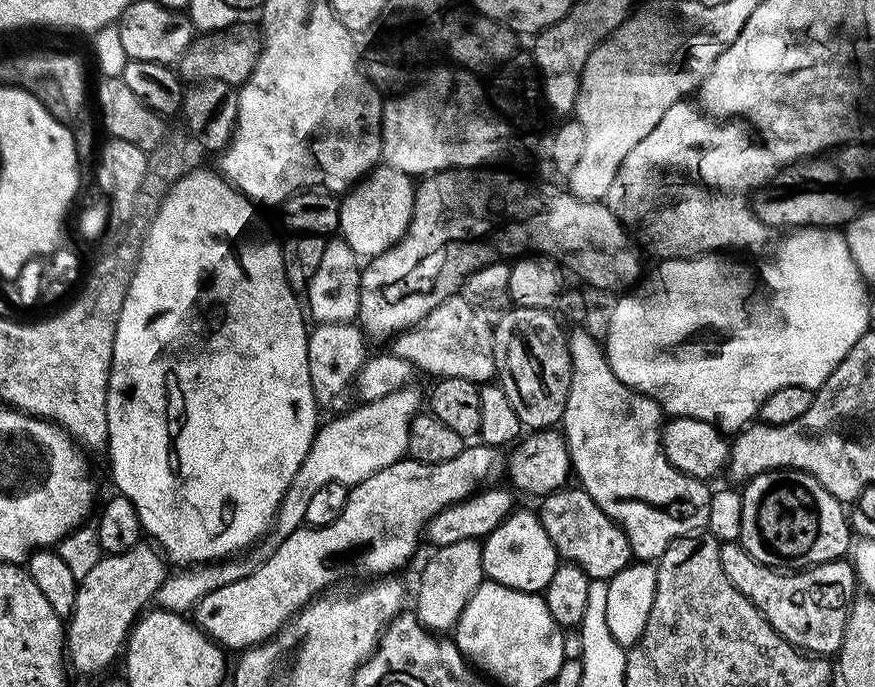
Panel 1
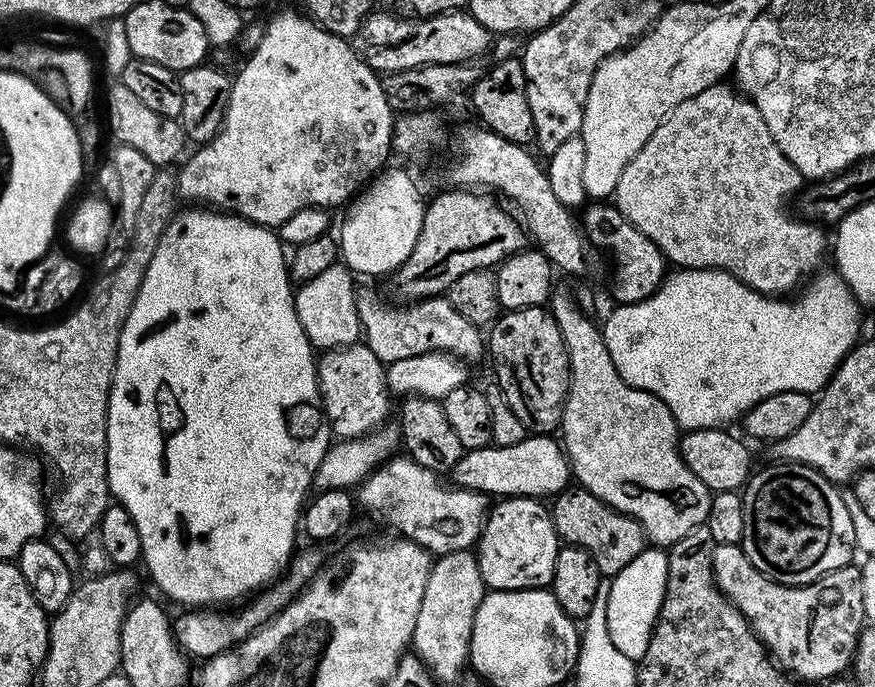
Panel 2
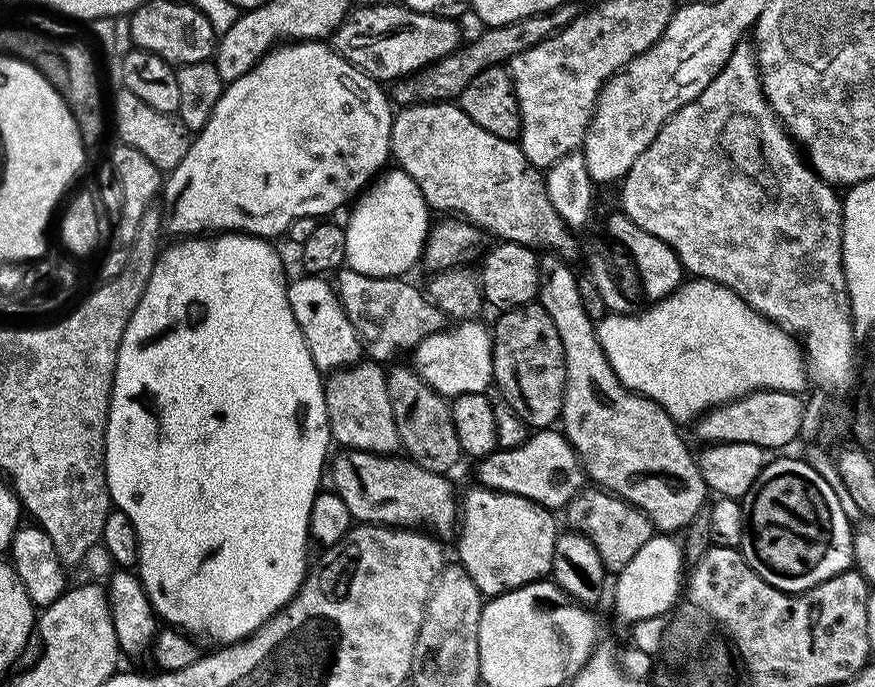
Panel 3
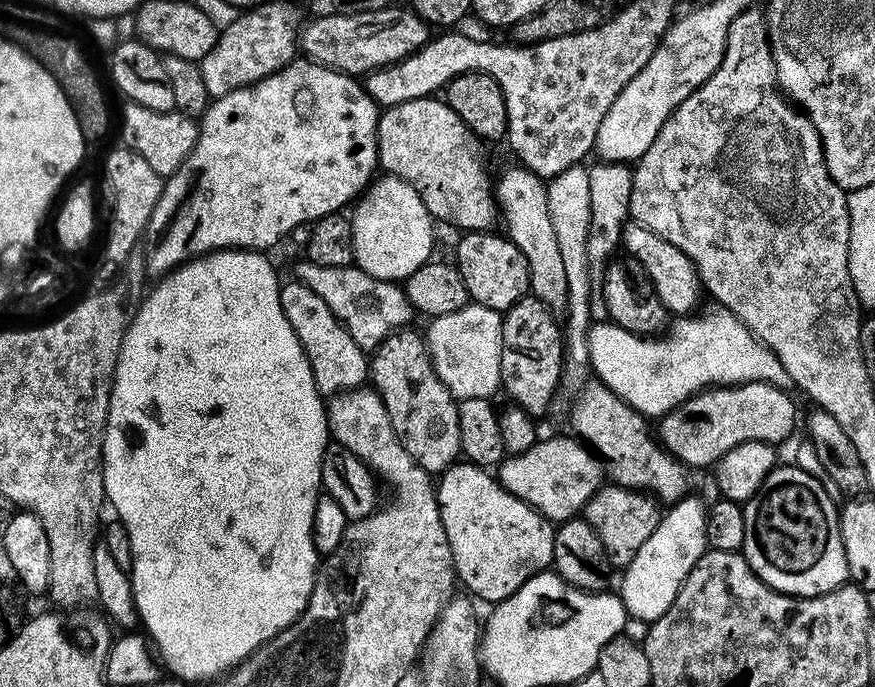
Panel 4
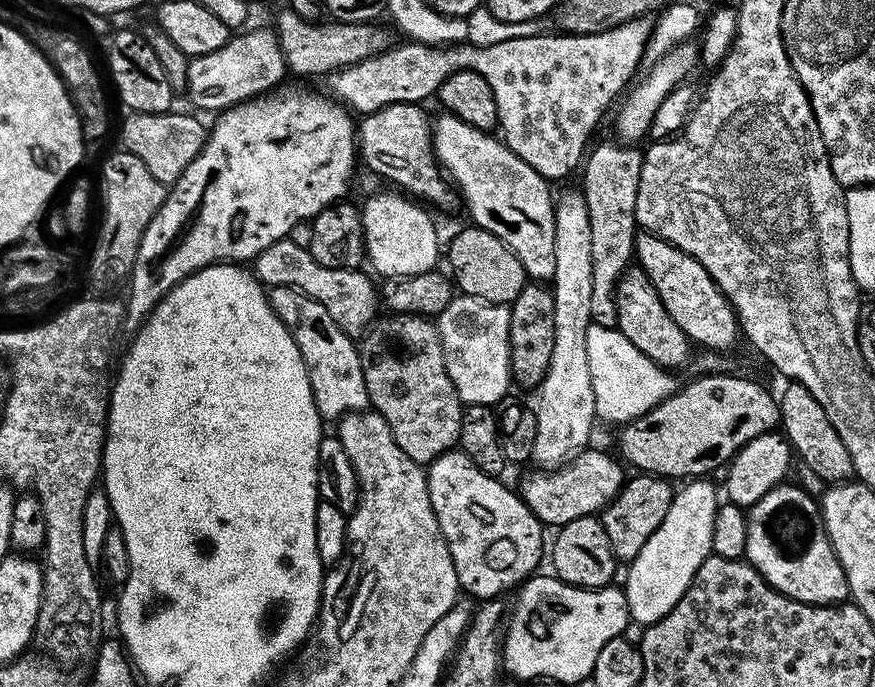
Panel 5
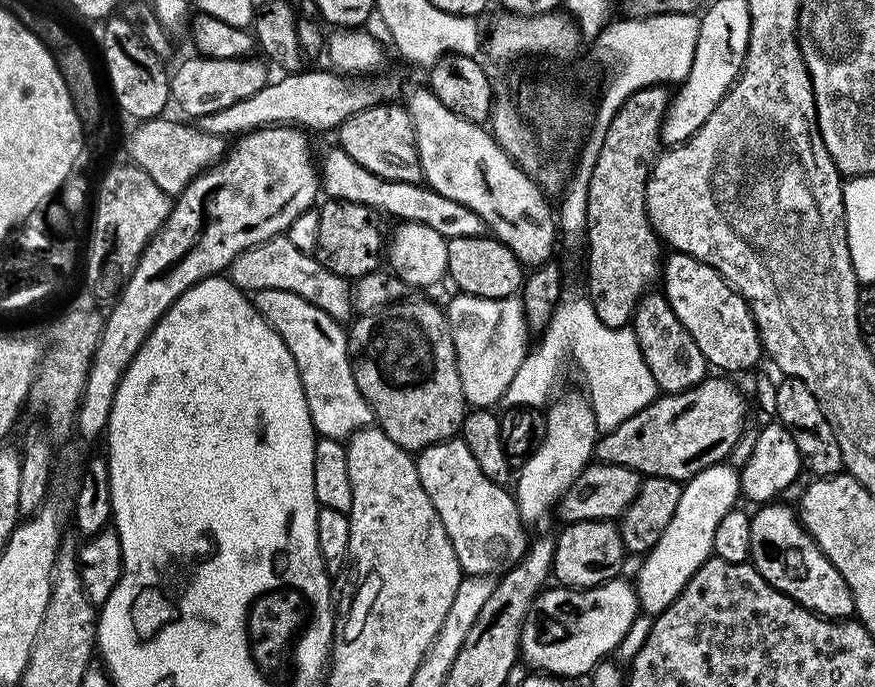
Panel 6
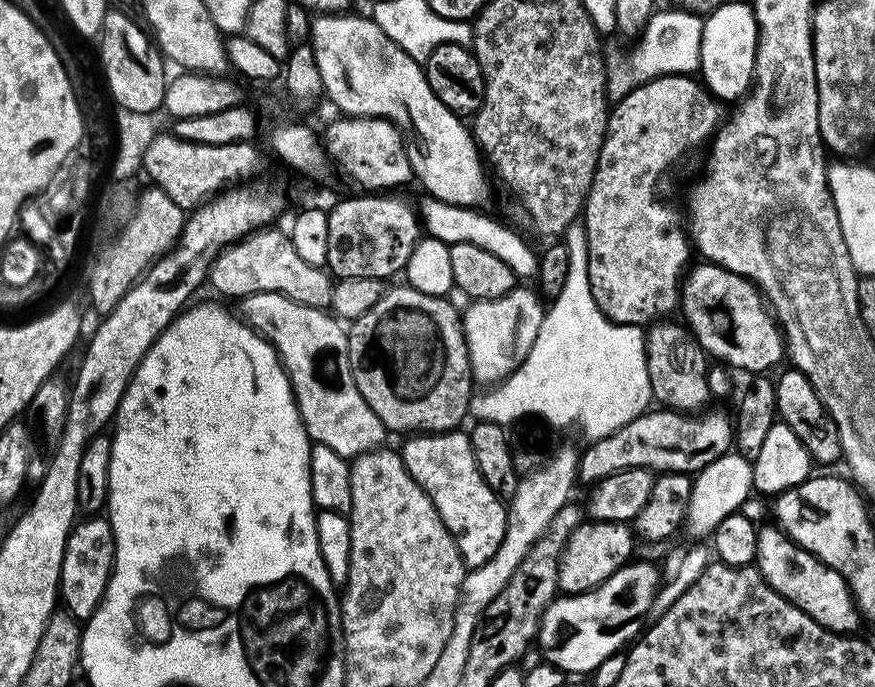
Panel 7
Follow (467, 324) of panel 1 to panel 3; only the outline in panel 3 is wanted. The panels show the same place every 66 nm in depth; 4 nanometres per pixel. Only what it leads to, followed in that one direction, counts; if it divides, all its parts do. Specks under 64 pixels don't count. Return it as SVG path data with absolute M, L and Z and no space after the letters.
M347 266L340 269L334 276L334 287L342 306L346 310L346 318L354 326L356 336L360 339L363 355L372 362L385 362L399 352L411 353L413 349L429 338L435 332L446 328L446 317L438 306L434 306L423 291L420 292L412 284L407 284L407 279L397 277L368 277L366 274L356 273Z

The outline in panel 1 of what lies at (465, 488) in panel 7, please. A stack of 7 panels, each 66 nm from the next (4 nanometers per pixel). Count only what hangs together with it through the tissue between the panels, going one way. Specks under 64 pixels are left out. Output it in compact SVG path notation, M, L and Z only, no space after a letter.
M513 511L488 536L483 537L482 543L482 566L489 581L519 592L540 594L547 589L550 578L554 578L558 563L556 547L554 542L550 542L550 534L546 534L535 511Z

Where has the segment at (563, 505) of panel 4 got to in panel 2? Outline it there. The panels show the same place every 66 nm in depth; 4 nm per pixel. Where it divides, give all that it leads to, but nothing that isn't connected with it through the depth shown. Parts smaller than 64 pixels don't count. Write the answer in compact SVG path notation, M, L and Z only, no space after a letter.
M528 434L514 446L489 446L467 450L455 466L455 483L471 492L483 492L489 498L555 498L569 487L570 465L561 441L551 439L554 438L548 434Z

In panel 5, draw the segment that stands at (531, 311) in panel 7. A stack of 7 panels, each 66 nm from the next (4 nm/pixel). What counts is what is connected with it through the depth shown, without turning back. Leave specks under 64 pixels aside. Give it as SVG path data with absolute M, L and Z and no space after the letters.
M463 294L455 295L436 317L443 357L450 380L459 392L461 403L493 407L507 394L512 383L510 363L510 308L489 304Z

